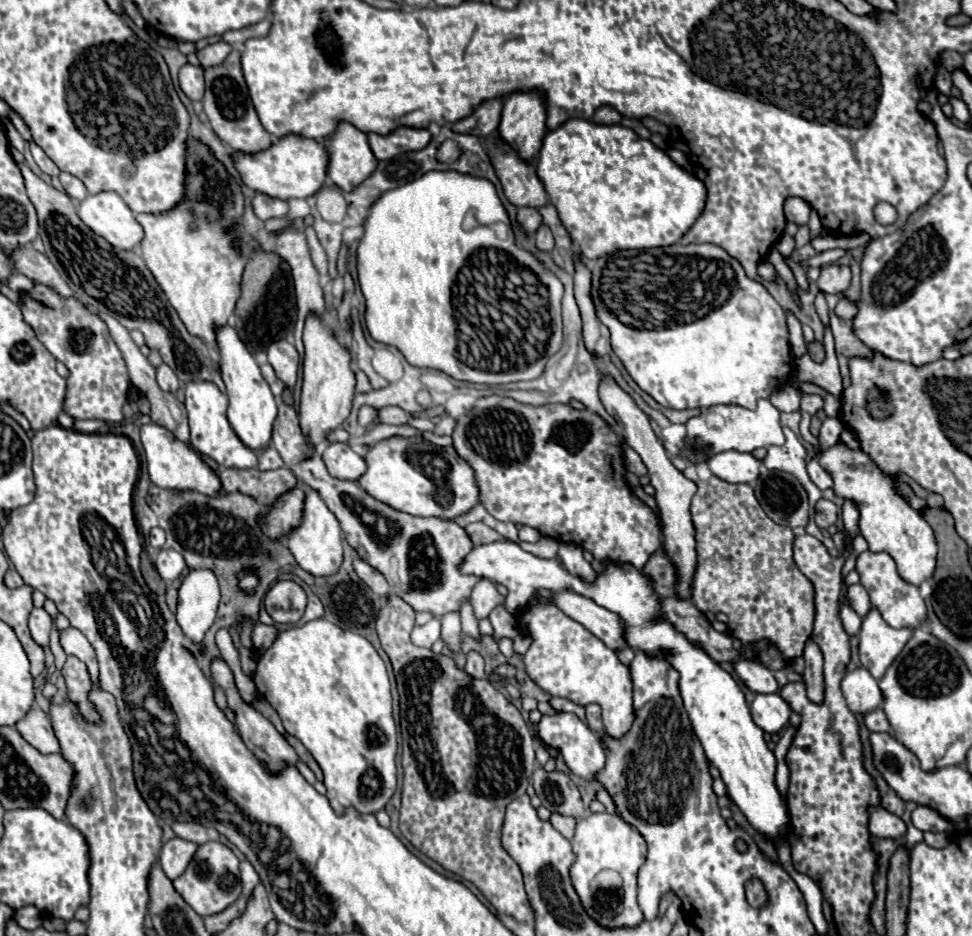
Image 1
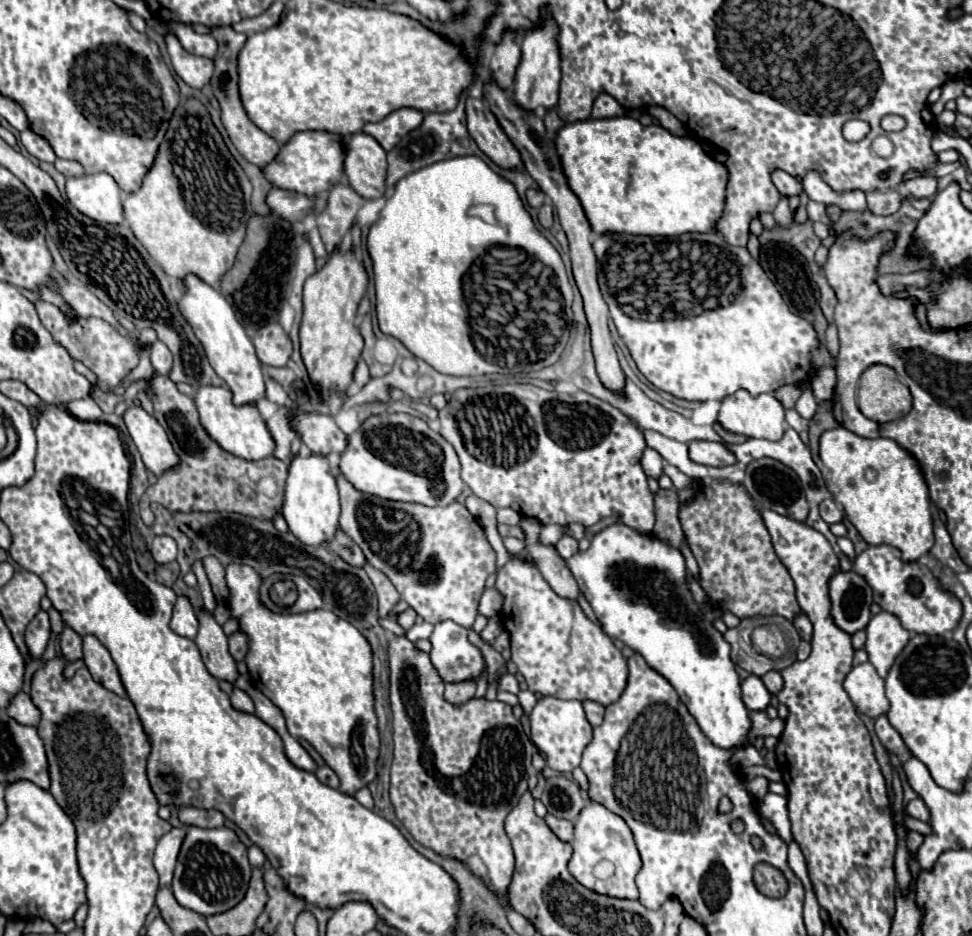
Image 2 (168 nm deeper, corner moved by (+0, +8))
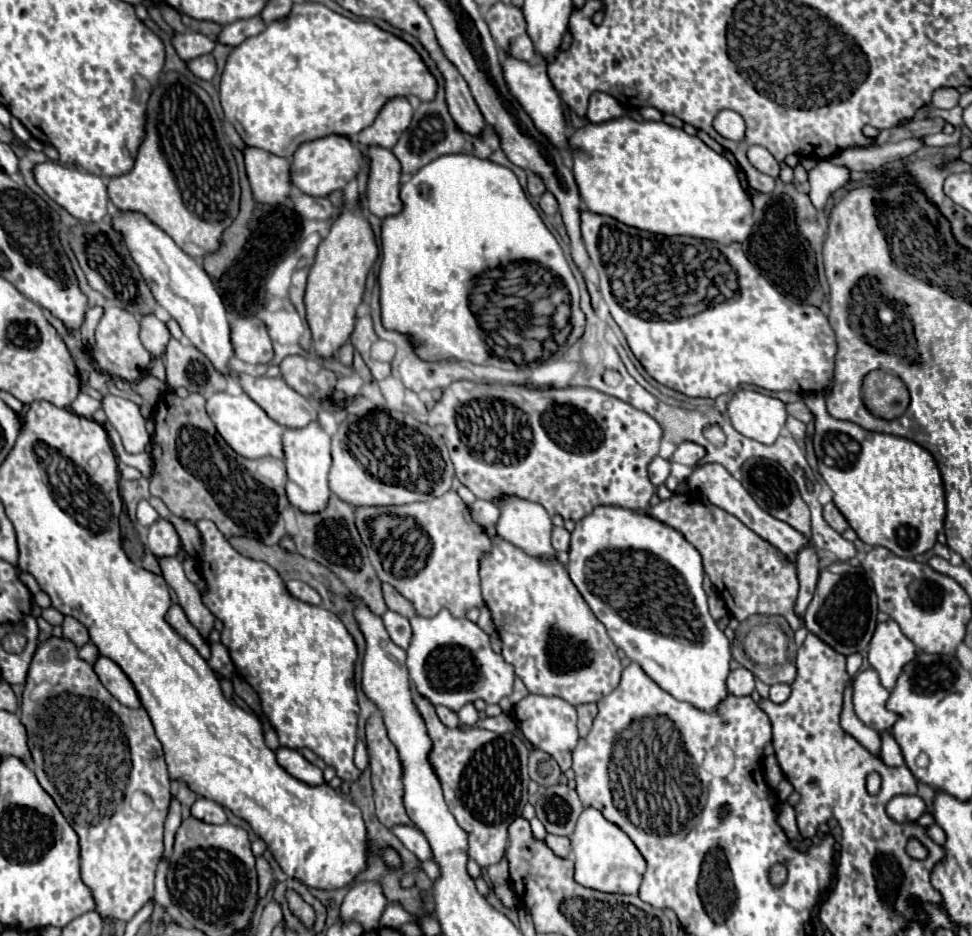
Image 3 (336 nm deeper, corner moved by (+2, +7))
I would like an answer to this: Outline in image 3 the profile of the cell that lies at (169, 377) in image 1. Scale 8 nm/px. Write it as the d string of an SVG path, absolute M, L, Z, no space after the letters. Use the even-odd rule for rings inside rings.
M146 314L140 320L140 340L152 356L162 356L170 340L170 330L156 314Z

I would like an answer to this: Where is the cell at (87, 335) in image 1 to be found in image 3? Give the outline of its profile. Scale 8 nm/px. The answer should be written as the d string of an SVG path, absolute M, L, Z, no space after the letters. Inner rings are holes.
M116 306L104 308L104 316L100 318L96 328L96 346L90 350L90 354L96 360L98 370L110 376L120 376L126 382L138 382L152 360L152 354L146 352L146 348L138 340L138 320L128 310Z

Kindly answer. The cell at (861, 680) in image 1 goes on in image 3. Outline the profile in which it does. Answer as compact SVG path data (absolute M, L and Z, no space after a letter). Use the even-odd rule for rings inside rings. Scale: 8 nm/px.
M874 668L862 670L854 676L854 694L852 694L854 710L858 718L876 732L890 730L898 720L898 714L886 708L888 696L890 692L880 684L878 672Z

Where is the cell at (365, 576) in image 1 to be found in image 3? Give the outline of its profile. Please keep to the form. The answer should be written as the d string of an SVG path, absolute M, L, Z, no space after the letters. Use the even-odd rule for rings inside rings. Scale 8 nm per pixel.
M382 584L382 590L384 590L384 598L386 598L386 604L388 604L390 610L394 610L394 612L398 612L398 614L402 614L402 616L404 616L404 612L406 612L408 616L414 614L414 606L412 606L394 586Z

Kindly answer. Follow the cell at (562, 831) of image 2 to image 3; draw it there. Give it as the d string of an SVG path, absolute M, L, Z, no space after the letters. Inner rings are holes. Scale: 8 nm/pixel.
M546 836L546 846L558 856L558 858L570 858L570 840L564 836Z

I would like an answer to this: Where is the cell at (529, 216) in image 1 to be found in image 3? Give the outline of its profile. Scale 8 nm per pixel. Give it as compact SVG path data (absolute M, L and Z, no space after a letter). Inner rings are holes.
M528 172L528 192L530 192L532 196L542 196L544 190L546 190L544 180L542 180L538 174Z

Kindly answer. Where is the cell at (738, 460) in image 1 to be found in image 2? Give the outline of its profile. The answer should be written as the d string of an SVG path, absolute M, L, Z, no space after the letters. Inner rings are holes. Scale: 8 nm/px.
M692 441L690 443L690 459L710 467L726 467L736 463L736 455L718 441Z

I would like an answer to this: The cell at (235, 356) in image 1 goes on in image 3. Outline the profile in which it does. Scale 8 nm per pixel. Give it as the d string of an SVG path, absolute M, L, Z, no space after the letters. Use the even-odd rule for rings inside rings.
M118 210L110 222L112 228L126 242L128 252L136 262L144 282L152 290L156 302L180 324L190 344L194 344L218 368L218 372L228 374L226 362L234 356L234 348L230 348L230 326L226 320L226 308L204 268L192 256L188 256L164 230L160 230L140 212Z

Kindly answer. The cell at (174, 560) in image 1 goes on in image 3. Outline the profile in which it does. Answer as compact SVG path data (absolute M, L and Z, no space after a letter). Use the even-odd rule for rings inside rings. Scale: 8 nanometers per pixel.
M158 518L148 532L148 548L154 556L176 556L180 550L180 538L172 522Z

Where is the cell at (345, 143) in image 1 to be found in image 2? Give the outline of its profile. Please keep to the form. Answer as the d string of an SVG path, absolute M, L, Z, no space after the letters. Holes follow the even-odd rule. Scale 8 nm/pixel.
M358 131L344 141L344 175L350 187L364 199L378 199L384 195L386 151L380 143Z

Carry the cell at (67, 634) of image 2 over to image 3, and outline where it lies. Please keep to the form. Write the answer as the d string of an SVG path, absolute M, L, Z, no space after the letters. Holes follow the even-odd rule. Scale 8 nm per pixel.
M66 616L62 622L62 628L64 628L64 638L78 644L78 648L82 648L86 642L90 642L90 634L88 634L86 626L82 622L78 622L76 618Z

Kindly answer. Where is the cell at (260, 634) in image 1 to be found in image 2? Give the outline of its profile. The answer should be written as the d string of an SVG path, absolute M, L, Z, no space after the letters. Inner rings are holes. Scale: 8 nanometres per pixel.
M236 631L234 635L228 637L230 641L230 655L236 659L236 661L242 661L248 653L248 637L244 631Z

